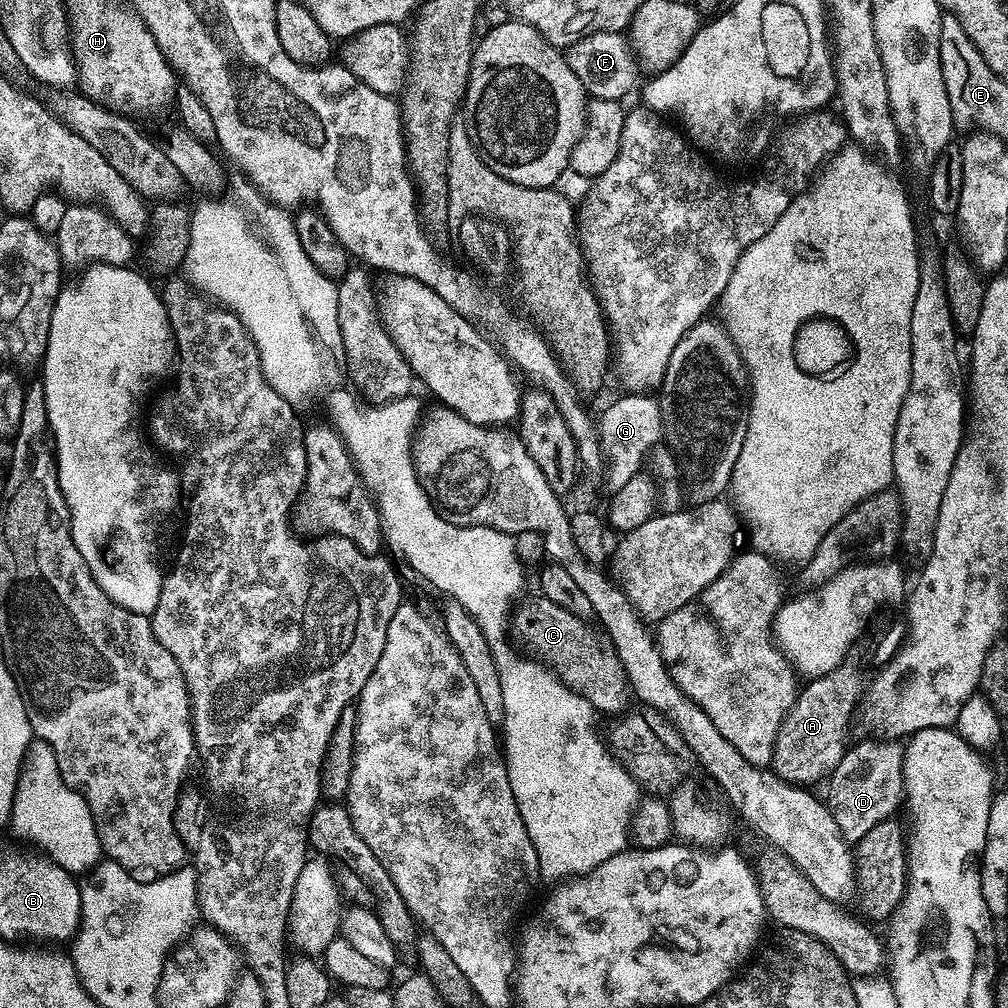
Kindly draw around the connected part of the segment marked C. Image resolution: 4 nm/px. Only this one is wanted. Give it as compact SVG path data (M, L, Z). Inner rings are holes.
M536 594L533 600L528 600L520 609L515 609L510 620L510 628L520 635L520 640L528 644L527 655L535 658L544 667L549 668L554 675L560 677L560 681L571 688L572 691L586 698L599 713L616 712L619 713L624 703L630 700L630 689L628 686L628 675L624 673L624 667L620 659L616 657L616 650L607 639L602 638L588 625L589 621L582 616L576 616L570 610L558 606L552 600L547 600L543 594Z

